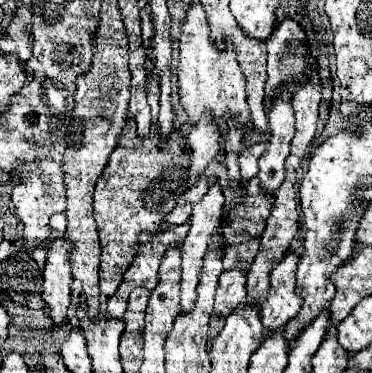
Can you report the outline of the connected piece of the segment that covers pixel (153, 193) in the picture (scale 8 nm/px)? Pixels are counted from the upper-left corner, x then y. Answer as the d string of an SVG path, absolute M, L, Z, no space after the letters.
M131 118L131 124L127 126L127 130L121 134L117 148L113 150L113 154L109 156L109 164L105 166L103 174L99 176L97 184L95 184L95 222L99 228L99 236L101 236L101 270L99 270L99 280L101 280L101 294L105 298L111 298L121 280L125 270L131 266L133 256L137 252L139 246L139 234L141 232L157 232L165 220L165 216L173 210L177 198L185 192L187 188L187 166L189 166L189 148L181 146L181 136L175 130L169 138L169 142L165 142L163 146L159 144L159 134L151 132L145 140L137 138L135 132L135 122Z

